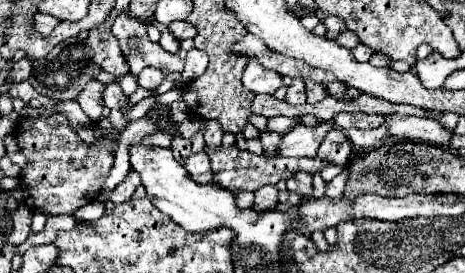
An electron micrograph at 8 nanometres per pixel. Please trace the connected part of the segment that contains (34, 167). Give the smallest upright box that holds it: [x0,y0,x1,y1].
[16,114,120,216]

